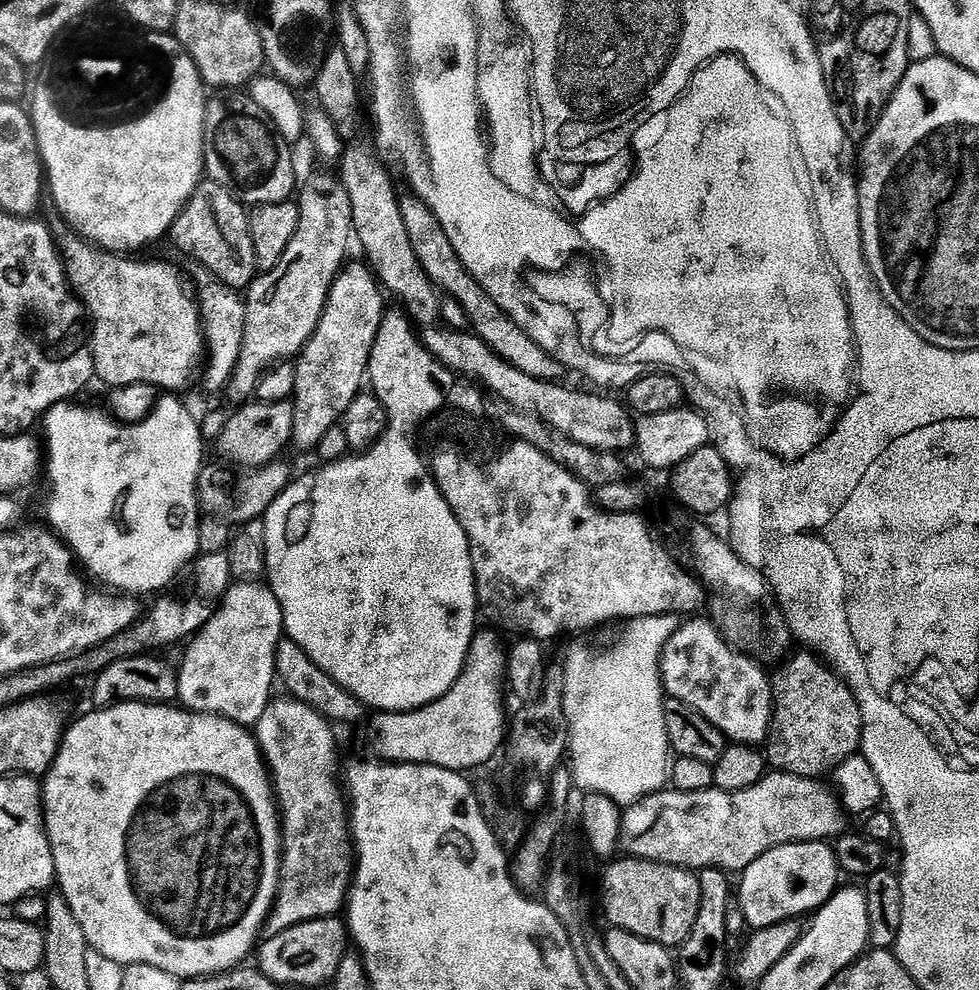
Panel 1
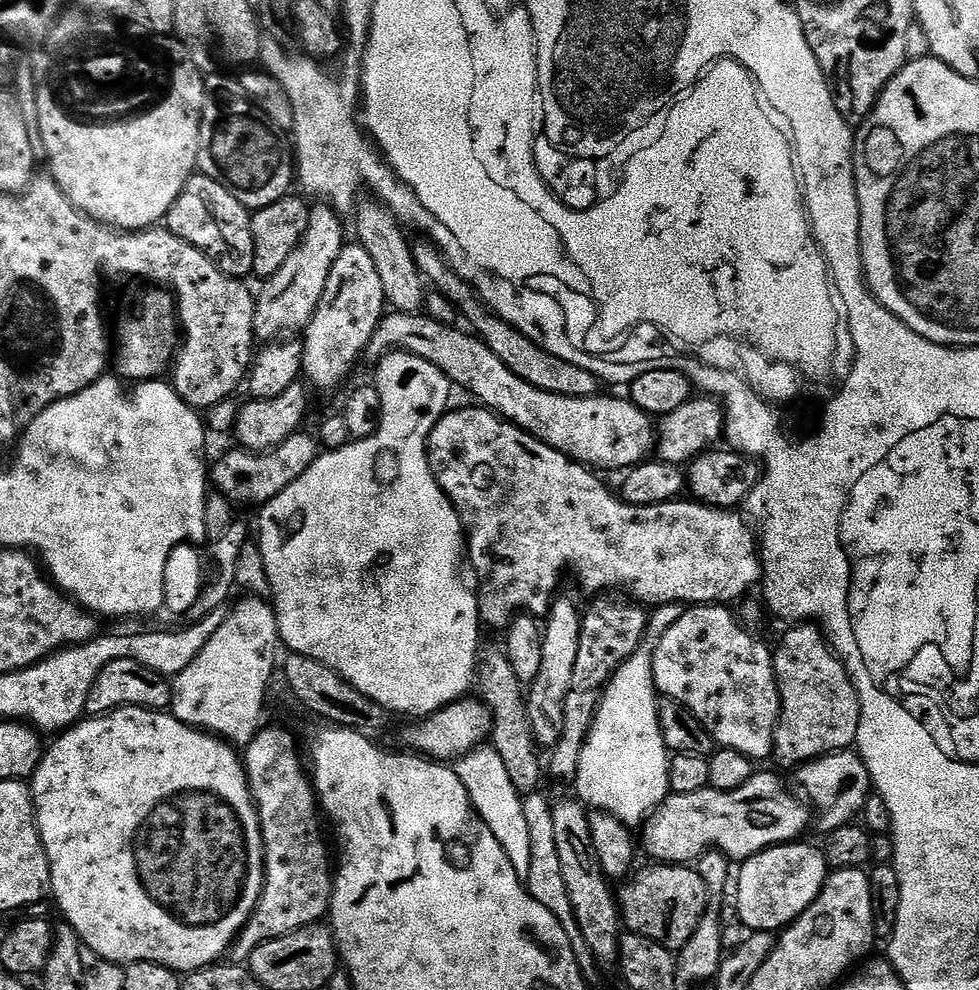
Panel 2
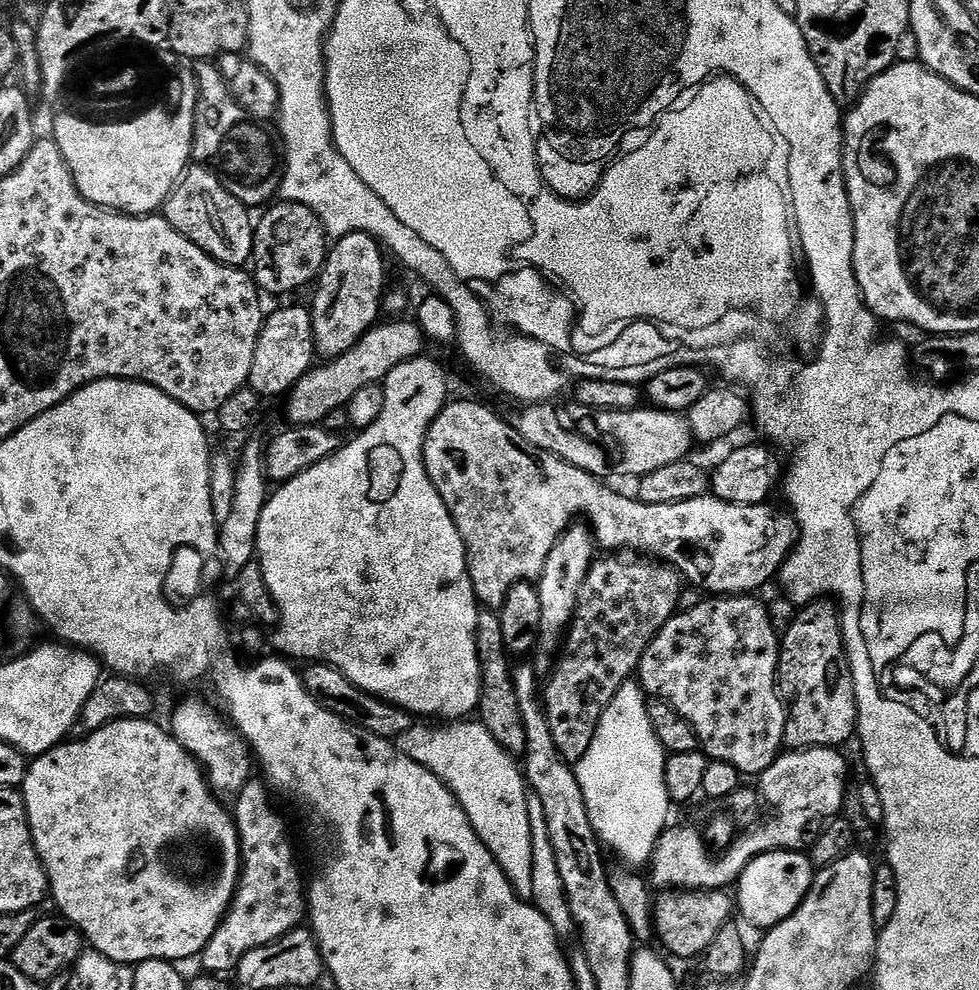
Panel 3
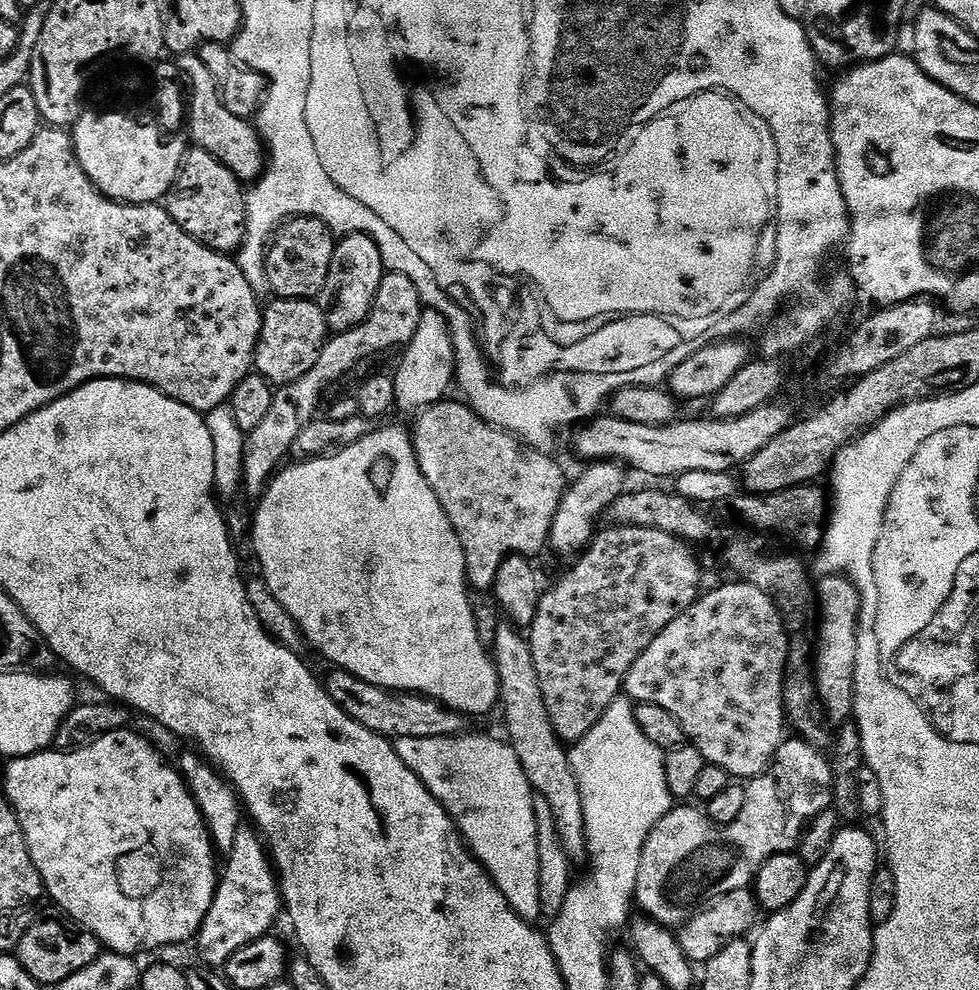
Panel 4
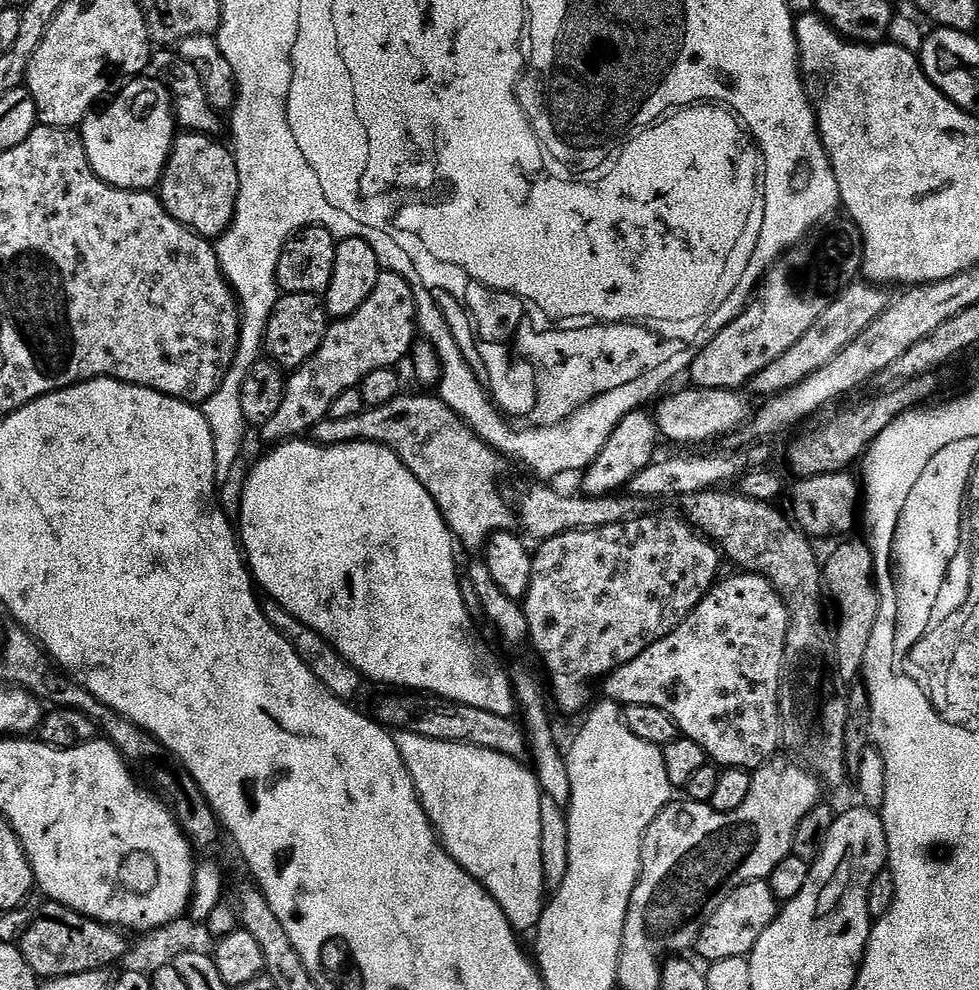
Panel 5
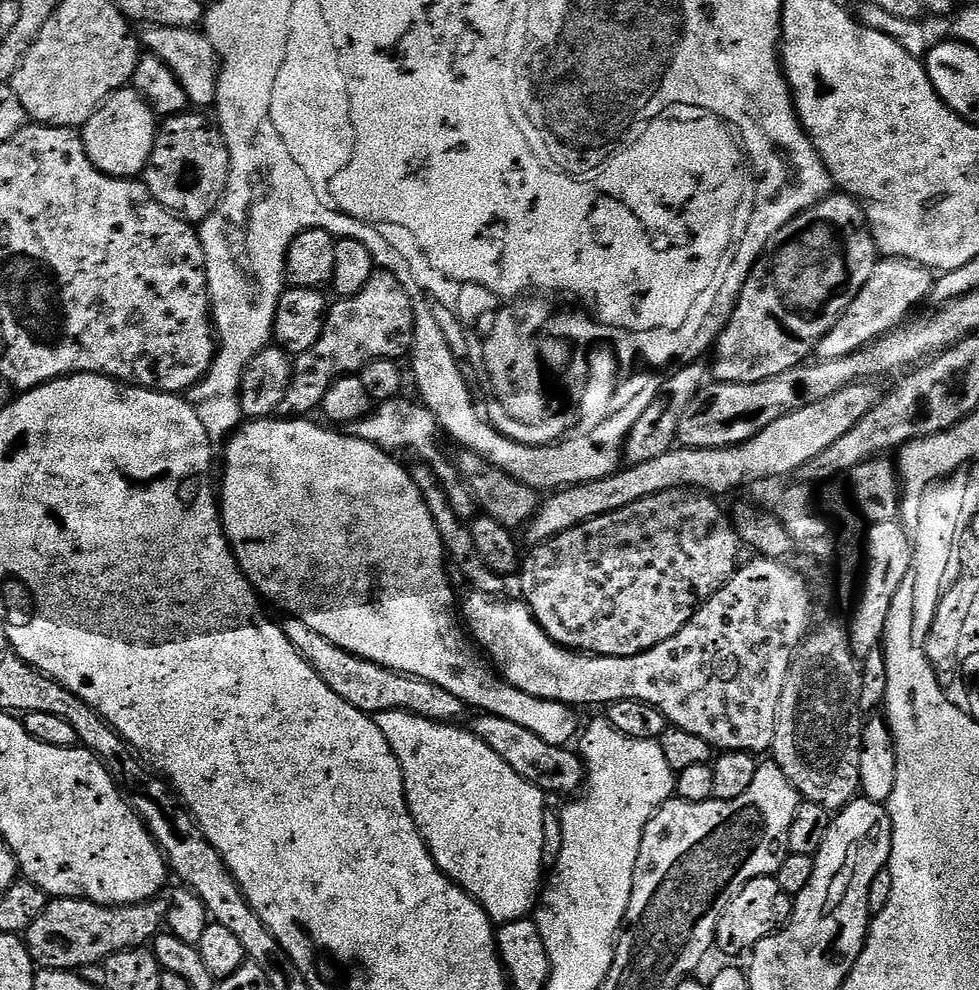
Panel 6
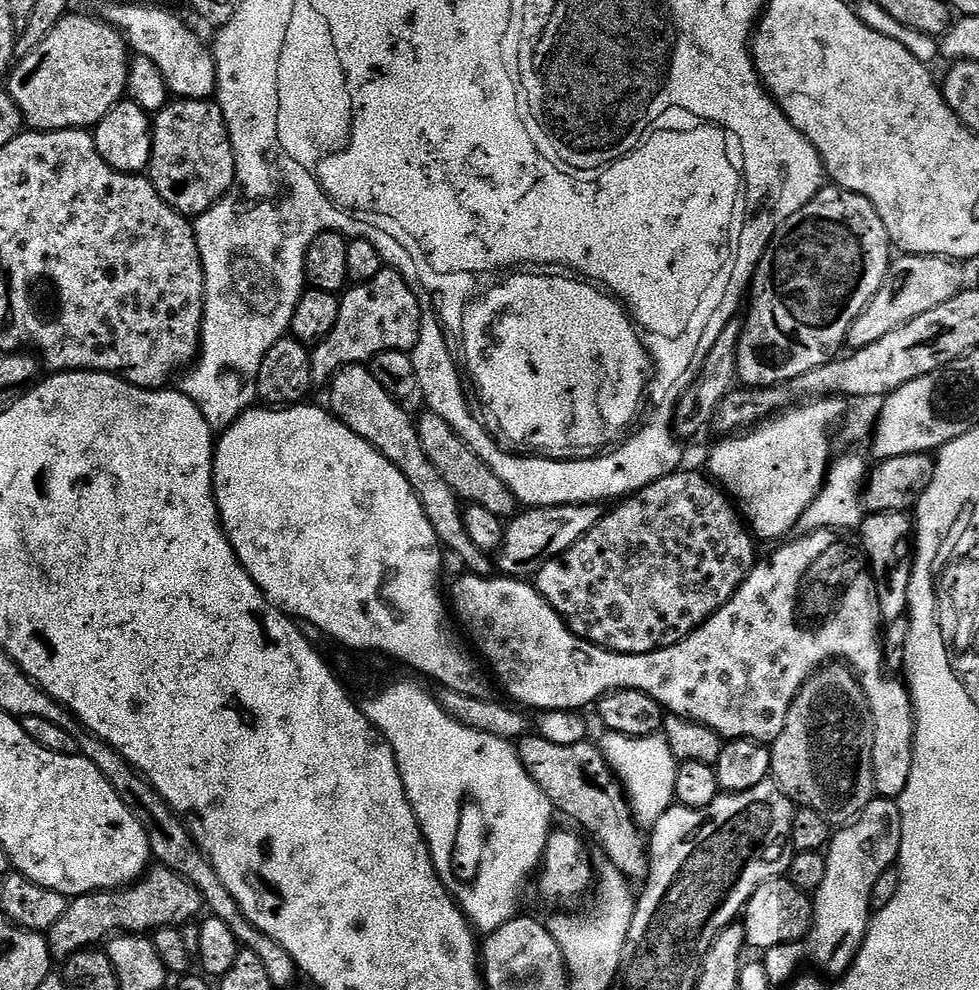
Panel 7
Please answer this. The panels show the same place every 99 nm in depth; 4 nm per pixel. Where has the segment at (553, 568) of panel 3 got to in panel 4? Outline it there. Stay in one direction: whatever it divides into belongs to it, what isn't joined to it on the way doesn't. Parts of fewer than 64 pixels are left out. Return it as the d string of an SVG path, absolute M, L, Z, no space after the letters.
M597 460L589 463L588 468L576 481L567 485L562 502L554 514L552 529L548 535L548 544L560 556L575 557L587 548L588 543L598 531L596 519L607 513L609 506L626 490L624 484L625 469L619 463L610 460Z

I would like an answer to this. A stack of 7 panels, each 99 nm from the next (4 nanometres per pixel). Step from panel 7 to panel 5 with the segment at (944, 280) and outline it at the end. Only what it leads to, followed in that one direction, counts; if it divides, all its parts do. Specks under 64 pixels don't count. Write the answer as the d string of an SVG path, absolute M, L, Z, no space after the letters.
M853 282L841 288L839 296L832 299L830 306L826 306L826 314L822 314L822 318L818 318L818 322L814 322L814 326L810 326L810 330L806 330L806 334L790 350L786 350L786 354L782 354L782 358L777 358L766 366L766 370L754 374L750 385L751 395L759 398L776 396L790 390L790 386L798 386L802 378L810 378L814 370L822 370L830 358L842 354L842 350L846 350L846 346L850 346L850 342L854 342L858 334L862 334L862 330L874 322L874 318L888 309L890 296L884 292L887 291L883 287L871 282Z

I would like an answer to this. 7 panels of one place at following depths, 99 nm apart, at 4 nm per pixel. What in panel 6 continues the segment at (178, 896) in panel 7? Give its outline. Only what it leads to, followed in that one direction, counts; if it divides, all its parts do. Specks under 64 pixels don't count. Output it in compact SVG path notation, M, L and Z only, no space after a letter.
M157 898L144 904L127 904L111 908L89 900L49 899L46 910L26 933L28 953L37 969L53 968L56 972L84 970L91 964L103 965L106 958L122 950L151 945L168 919L168 900Z

